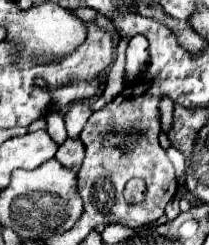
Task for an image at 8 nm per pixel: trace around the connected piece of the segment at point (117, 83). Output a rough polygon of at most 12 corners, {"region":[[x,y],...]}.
{"region":[[122,38],[102,96],[92,106],[110,102],[125,88],[126,49],[130,38]]}

